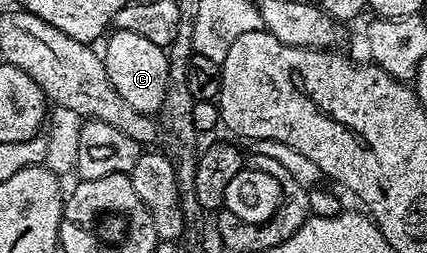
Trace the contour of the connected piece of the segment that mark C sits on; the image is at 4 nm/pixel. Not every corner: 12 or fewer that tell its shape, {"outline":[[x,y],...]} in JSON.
{"outline":[[141,33],[102,44],[113,89],[142,115],[162,109],[167,52]]}

